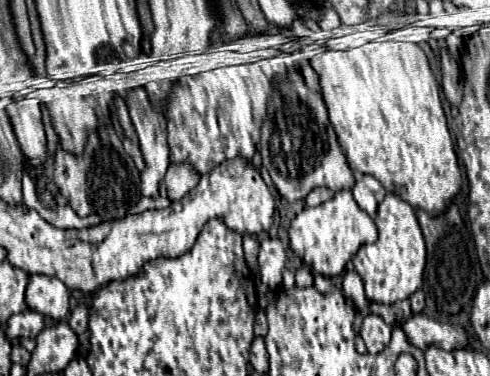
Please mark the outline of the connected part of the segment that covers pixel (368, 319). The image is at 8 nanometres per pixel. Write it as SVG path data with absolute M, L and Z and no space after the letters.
M367 314L363 318L363 326L361 326L361 338L367 346L369 354L379 354L391 338L391 326L385 324L385 320L377 314Z

